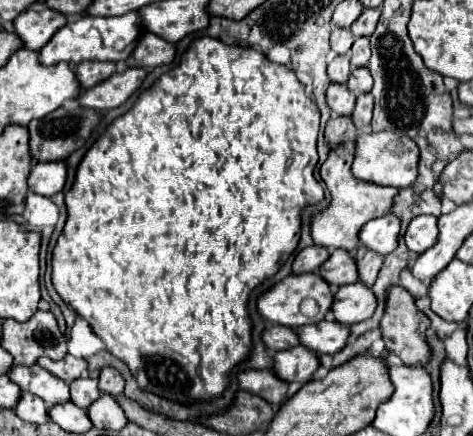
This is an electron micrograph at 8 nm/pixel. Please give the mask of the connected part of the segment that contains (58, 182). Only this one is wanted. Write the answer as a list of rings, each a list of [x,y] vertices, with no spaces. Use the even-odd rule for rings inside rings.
[[[46,161],[32,165],[28,177],[30,191],[50,197],[60,193],[64,183],[66,183],[66,161]]]

